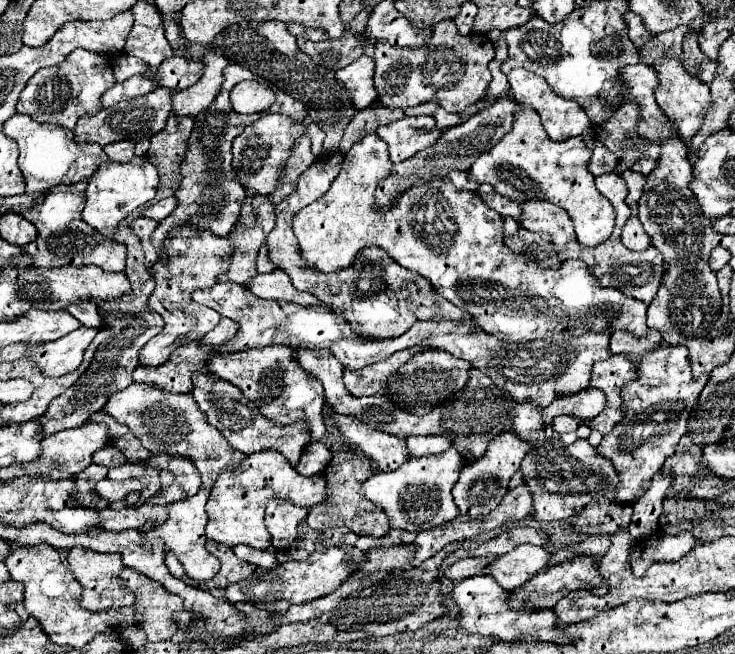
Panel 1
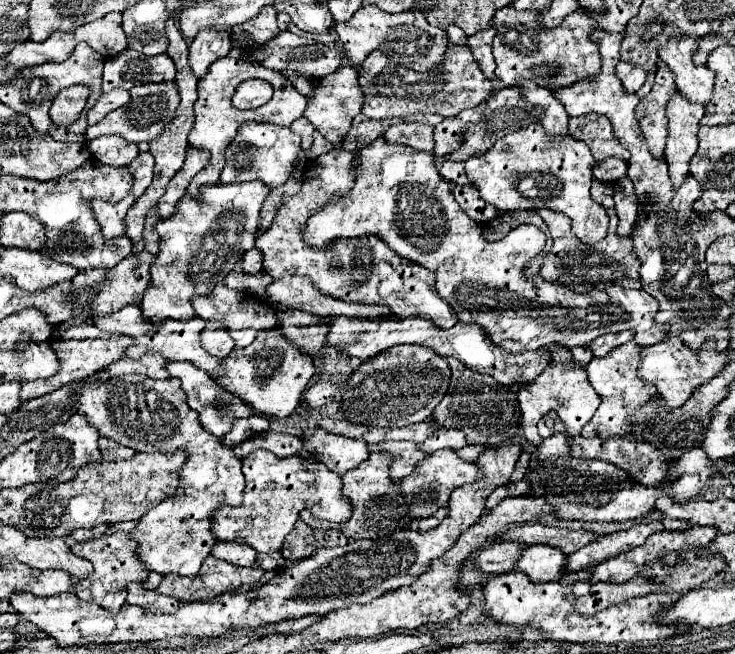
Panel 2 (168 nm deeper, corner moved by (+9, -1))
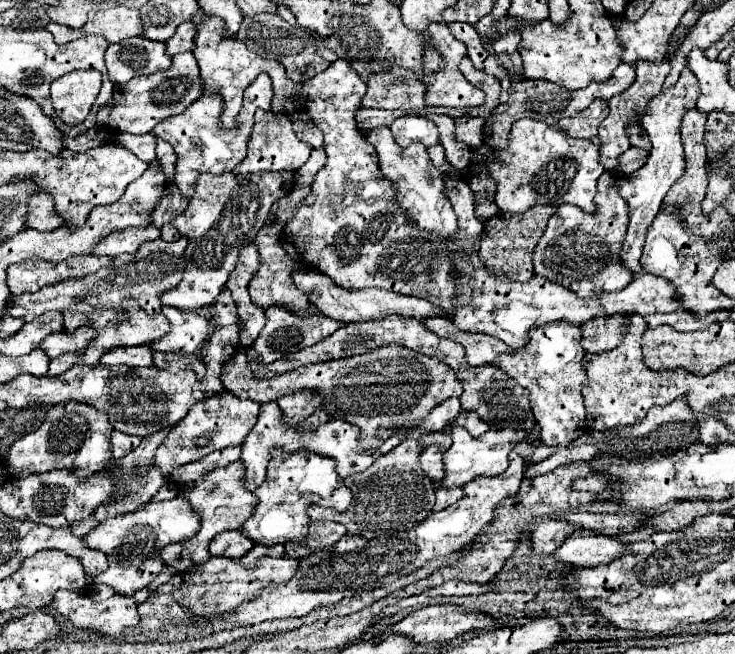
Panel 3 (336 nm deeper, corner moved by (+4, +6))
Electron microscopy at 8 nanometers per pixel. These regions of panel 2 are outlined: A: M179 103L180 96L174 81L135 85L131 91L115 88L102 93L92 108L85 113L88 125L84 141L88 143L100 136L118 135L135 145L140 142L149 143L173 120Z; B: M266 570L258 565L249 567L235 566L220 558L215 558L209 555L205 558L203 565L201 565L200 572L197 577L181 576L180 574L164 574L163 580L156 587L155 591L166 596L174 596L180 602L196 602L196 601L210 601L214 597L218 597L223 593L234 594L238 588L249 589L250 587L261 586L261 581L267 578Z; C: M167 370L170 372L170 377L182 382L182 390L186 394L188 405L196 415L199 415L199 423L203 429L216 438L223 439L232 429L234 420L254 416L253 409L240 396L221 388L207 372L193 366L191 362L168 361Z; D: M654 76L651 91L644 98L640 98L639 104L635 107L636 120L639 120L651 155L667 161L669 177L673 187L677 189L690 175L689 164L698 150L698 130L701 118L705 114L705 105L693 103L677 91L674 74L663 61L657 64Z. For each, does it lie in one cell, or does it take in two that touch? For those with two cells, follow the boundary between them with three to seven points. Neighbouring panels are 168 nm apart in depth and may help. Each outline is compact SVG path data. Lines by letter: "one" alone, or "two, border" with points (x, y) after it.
A: two, border (131, 91), (130, 98), (122, 106), (111, 109), (96, 123), (88, 125)
B: one
C: one
D: two, border (676, 91), (668, 97), (665, 104), (667, 132), (663, 157)

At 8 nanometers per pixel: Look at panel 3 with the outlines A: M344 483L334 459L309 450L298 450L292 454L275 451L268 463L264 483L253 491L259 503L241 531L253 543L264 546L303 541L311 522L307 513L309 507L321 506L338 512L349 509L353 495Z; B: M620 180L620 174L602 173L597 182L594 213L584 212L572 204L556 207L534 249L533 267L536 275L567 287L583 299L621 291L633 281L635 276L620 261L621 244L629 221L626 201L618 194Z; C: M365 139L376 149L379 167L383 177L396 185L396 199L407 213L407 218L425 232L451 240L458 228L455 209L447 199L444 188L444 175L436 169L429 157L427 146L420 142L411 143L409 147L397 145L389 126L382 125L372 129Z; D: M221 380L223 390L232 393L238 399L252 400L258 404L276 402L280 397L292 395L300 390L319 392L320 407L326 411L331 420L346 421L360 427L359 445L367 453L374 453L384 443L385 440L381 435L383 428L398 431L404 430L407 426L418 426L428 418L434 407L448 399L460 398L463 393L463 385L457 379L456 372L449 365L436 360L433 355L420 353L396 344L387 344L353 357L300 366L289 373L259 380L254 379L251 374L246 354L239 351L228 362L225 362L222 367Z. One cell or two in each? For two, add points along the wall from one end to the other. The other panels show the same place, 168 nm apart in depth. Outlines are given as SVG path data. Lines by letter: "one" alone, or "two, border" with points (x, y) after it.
A: one
B: one
C: one
D: one

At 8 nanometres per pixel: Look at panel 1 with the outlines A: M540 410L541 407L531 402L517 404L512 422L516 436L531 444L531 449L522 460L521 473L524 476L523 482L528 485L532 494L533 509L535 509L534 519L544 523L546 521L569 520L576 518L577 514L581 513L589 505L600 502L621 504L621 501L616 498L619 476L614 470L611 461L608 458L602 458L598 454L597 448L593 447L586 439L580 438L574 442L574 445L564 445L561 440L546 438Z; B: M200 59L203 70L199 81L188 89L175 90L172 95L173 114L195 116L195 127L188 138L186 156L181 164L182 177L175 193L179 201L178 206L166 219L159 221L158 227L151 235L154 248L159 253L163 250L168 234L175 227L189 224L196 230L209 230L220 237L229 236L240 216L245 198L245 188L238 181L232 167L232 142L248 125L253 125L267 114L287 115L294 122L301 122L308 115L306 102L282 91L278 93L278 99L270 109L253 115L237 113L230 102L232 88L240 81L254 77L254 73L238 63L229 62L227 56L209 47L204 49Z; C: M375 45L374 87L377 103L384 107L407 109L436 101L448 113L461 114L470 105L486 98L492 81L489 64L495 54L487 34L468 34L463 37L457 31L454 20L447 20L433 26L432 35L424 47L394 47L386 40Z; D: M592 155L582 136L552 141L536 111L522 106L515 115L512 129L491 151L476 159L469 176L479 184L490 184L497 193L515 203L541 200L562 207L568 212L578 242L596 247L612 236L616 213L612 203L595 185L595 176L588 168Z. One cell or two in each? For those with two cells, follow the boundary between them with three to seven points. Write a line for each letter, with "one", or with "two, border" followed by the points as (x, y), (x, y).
A: one
B: two, border (229, 62), (222, 70), (223, 81), (219, 91), (206, 108), (194, 115)
C: one
D: one

